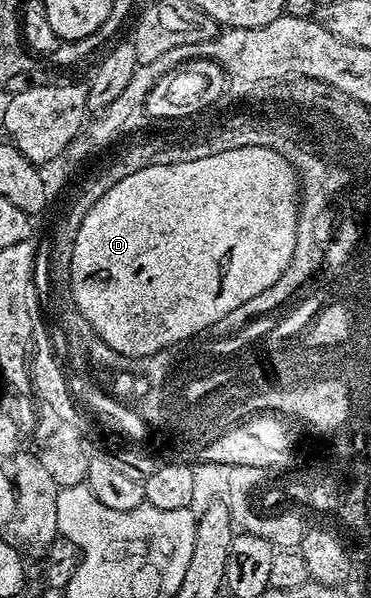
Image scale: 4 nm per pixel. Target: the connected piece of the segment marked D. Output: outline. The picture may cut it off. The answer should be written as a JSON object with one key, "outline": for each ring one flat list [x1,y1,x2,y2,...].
{"outline":[[244,143,242,147,224,152,214,152,197,158,193,162,176,164,150,164,135,174,122,178,106,193,92,209,85,214,81,228,77,232,76,245,73,247,69,296,77,310,86,318,98,339,107,343,112,353,122,356,149,356,162,348,173,346,182,340,206,332,217,318,224,318,229,310,237,310,241,302,249,302,261,290,269,290,277,278,289,266,293,258,295,231,298,226,300,204,300,185,297,183,296,170,275,148,263,144]]}

